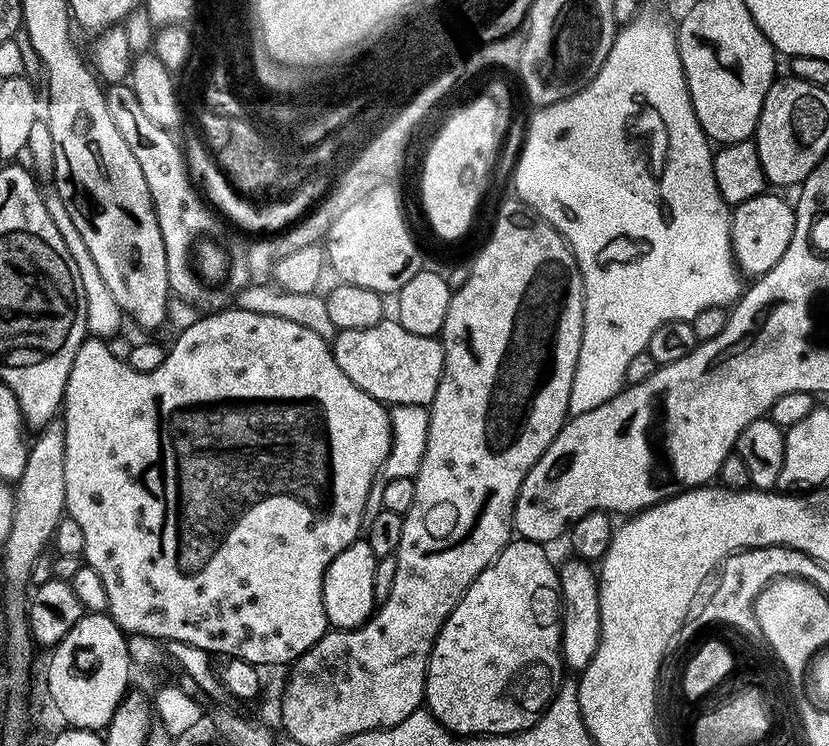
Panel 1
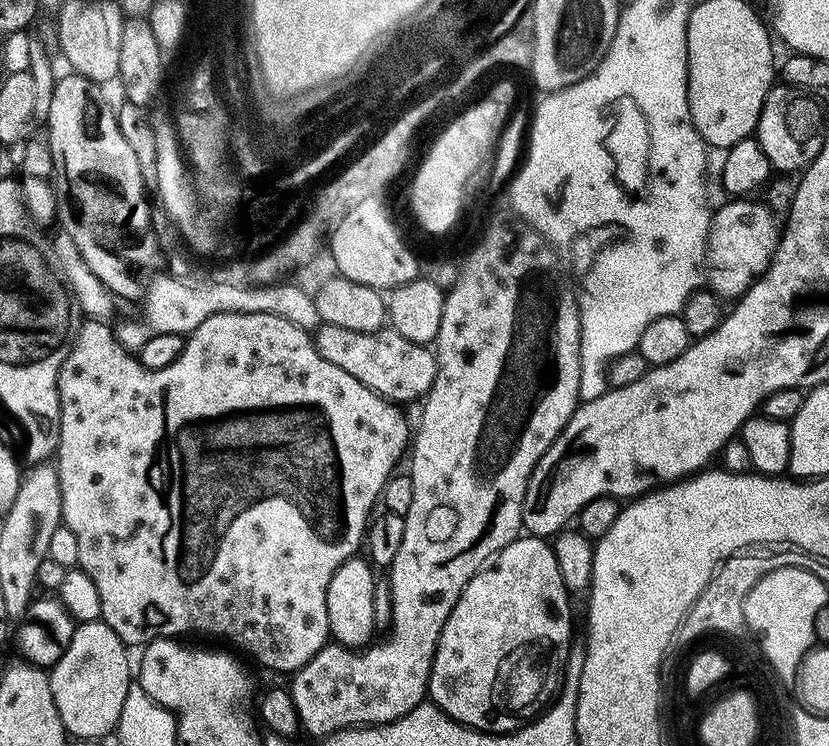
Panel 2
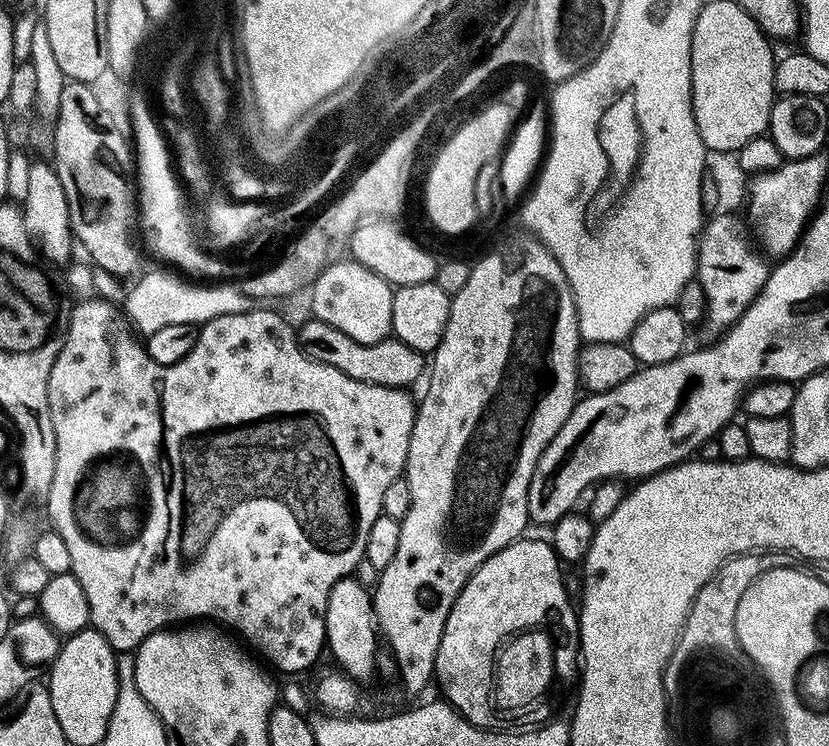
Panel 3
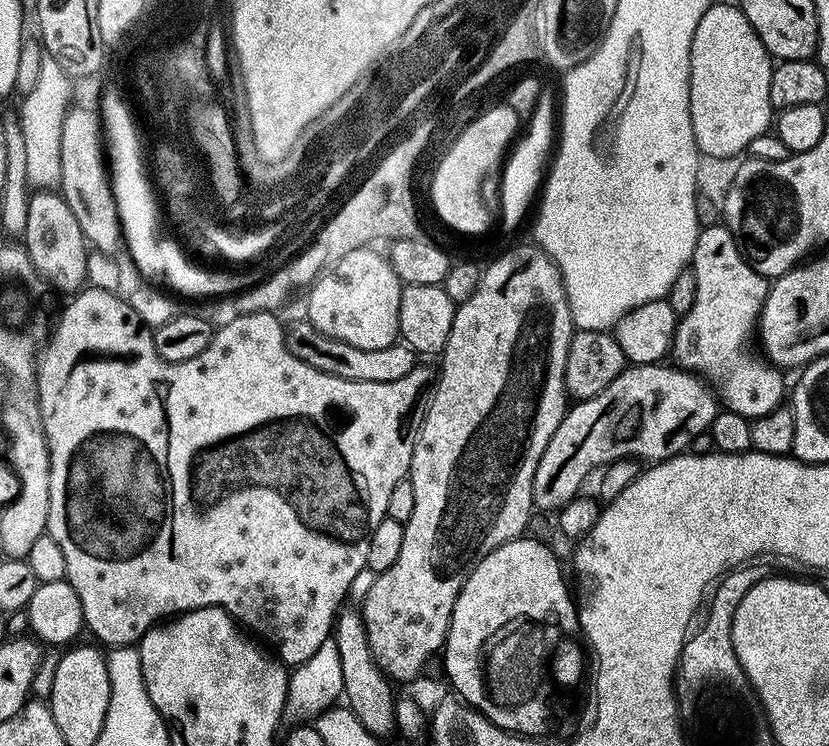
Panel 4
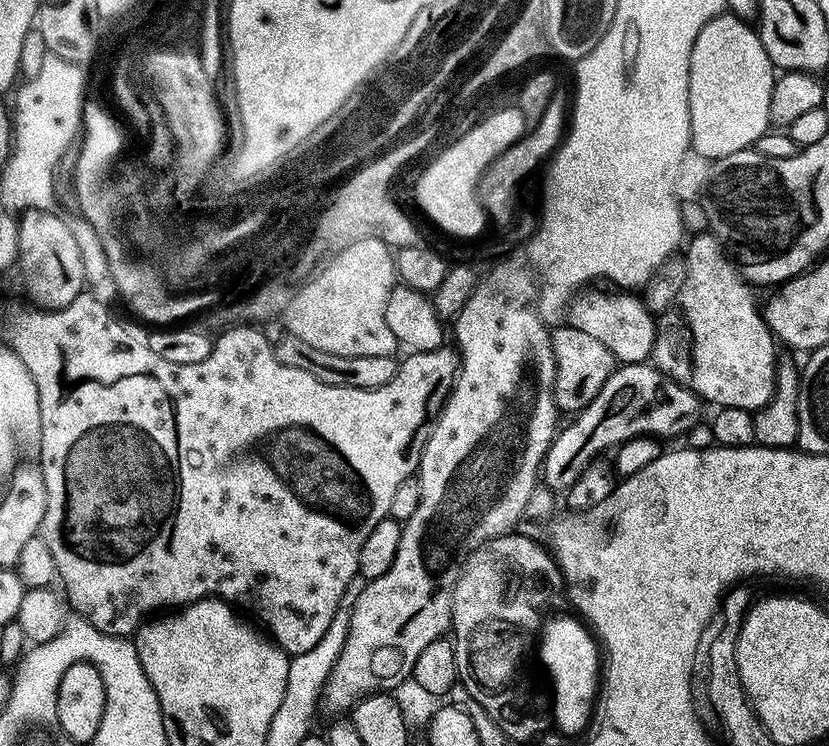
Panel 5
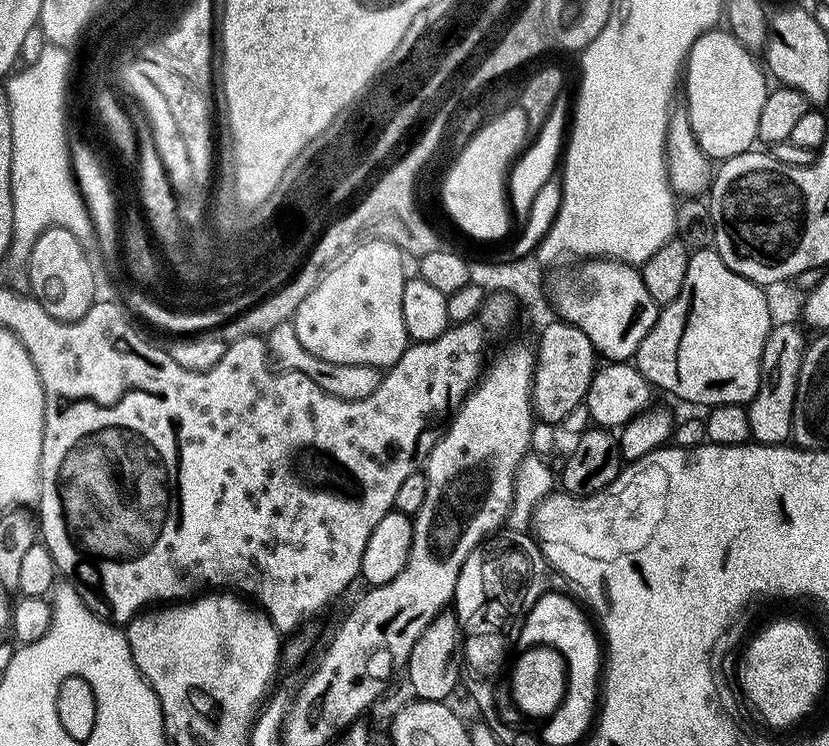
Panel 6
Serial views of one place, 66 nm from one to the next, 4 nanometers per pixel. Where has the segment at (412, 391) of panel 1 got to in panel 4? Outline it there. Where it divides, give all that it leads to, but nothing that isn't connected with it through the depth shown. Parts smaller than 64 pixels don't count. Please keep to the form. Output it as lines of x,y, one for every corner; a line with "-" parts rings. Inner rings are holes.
300,318
297,324
287,325
284,341
290,354
306,362
306,366
314,366
314,370
354,382
394,382
398,378
404,378
418,364
417,353
403,342
391,344
382,350
358,350
346,342
338,342
322,334
304,318

